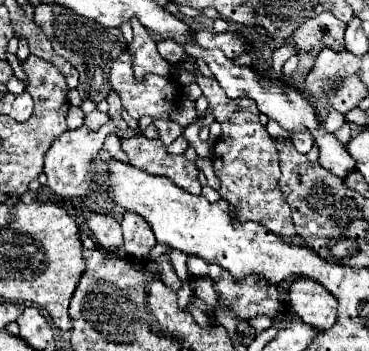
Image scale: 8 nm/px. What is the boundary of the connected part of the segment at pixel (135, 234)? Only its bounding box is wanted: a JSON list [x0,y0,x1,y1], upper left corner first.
[122,212,156,258]

